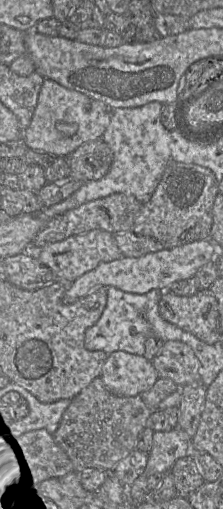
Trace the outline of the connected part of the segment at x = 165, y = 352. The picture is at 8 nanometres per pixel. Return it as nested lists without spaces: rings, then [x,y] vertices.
[[[165,341],[151,361],[159,378],[172,380],[179,388],[200,382],[200,362],[190,346]]]

